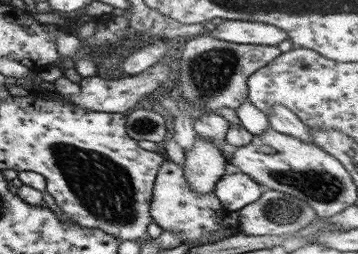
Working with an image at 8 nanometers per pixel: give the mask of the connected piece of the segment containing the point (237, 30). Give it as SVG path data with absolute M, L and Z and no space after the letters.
M223 20L212 31L206 33L209 37L225 42L261 46L276 46L282 40L288 39L285 31L276 26L244 20Z

